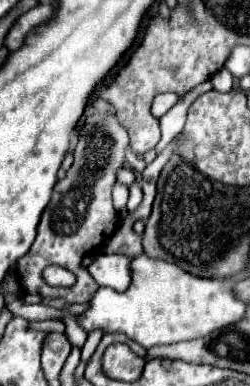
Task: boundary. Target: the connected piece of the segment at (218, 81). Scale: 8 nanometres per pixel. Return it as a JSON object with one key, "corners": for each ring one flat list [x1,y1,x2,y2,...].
{"corners":[[221,68,221,70,211,78,211,82,213,82,213,88,219,90,219,92,229,92,229,90,233,88,233,76,231,76,231,72,229,72,227,68]]}

